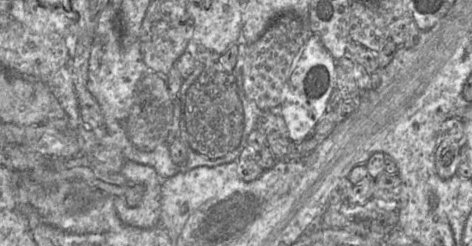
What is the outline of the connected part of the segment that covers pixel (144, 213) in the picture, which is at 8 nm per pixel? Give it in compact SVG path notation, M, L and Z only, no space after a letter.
M148 181L135 184L145 188L141 202L136 207L129 207L123 197L112 197L117 215L126 225L140 229L151 228L160 216L161 184L150 184Z

